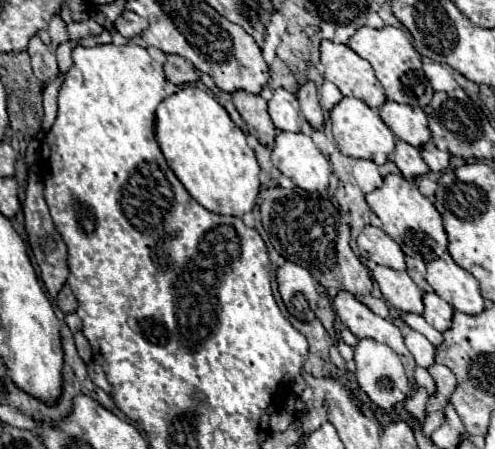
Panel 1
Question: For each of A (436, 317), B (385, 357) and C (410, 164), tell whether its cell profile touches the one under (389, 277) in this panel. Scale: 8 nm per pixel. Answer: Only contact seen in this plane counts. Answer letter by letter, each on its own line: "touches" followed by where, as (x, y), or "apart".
A: touches (422, 303)
B: apart
C: apart

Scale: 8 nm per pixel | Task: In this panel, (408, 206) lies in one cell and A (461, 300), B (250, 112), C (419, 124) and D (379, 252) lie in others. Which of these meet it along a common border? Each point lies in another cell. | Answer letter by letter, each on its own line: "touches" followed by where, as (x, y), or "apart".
A: touches (437, 258)
B: apart
C: apart
D: touches (393, 240)

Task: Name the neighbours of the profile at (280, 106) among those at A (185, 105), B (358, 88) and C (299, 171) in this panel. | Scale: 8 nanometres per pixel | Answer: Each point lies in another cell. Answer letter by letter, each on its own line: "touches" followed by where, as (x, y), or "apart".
A: apart
B: apart
C: touches (288, 131)

